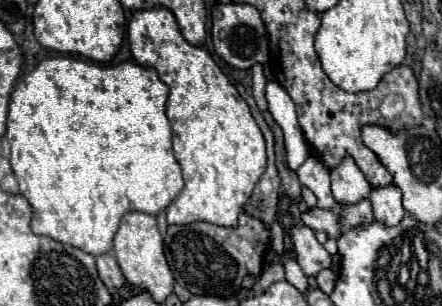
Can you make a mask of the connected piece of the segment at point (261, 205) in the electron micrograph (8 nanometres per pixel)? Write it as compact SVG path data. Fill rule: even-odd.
M237 85L241 97L249 103L249 109L251 109L251 115L255 119L255 123L259 125L263 137L265 137L265 143L267 143L267 169L263 173L263 177L259 179L259 183L255 185L255 191L253 191L253 197L247 201L245 205L245 213L247 215L257 215L267 227L271 227L273 223L273 217L275 217L275 211L277 211L277 201L279 201L279 187L281 187L281 179L279 179L279 173L277 173L277 167L275 167L275 149L273 149L273 133L271 129L267 127L261 111L257 109L255 105L255 99L253 95L243 87L243 85Z

